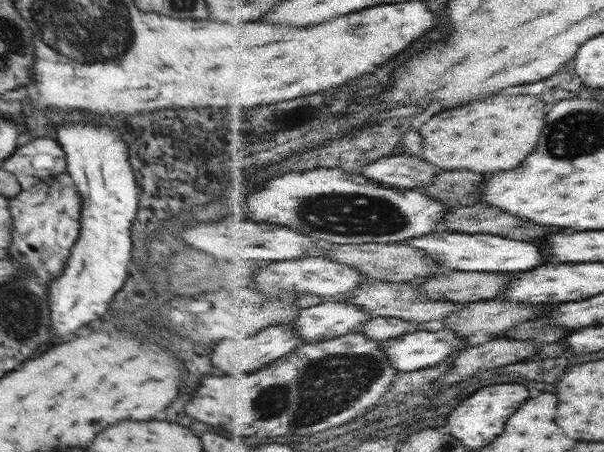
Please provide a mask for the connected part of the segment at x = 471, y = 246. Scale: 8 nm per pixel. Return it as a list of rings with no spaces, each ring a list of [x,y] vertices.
[[[439,229],[426,236],[416,237],[404,241],[407,245],[413,245],[417,249],[423,249],[427,257],[431,255],[443,270],[448,271],[493,271],[522,273],[531,271],[537,265],[543,263],[543,253],[539,245],[527,243],[527,241],[515,241],[507,239],[503,235],[493,233],[465,233]]]

